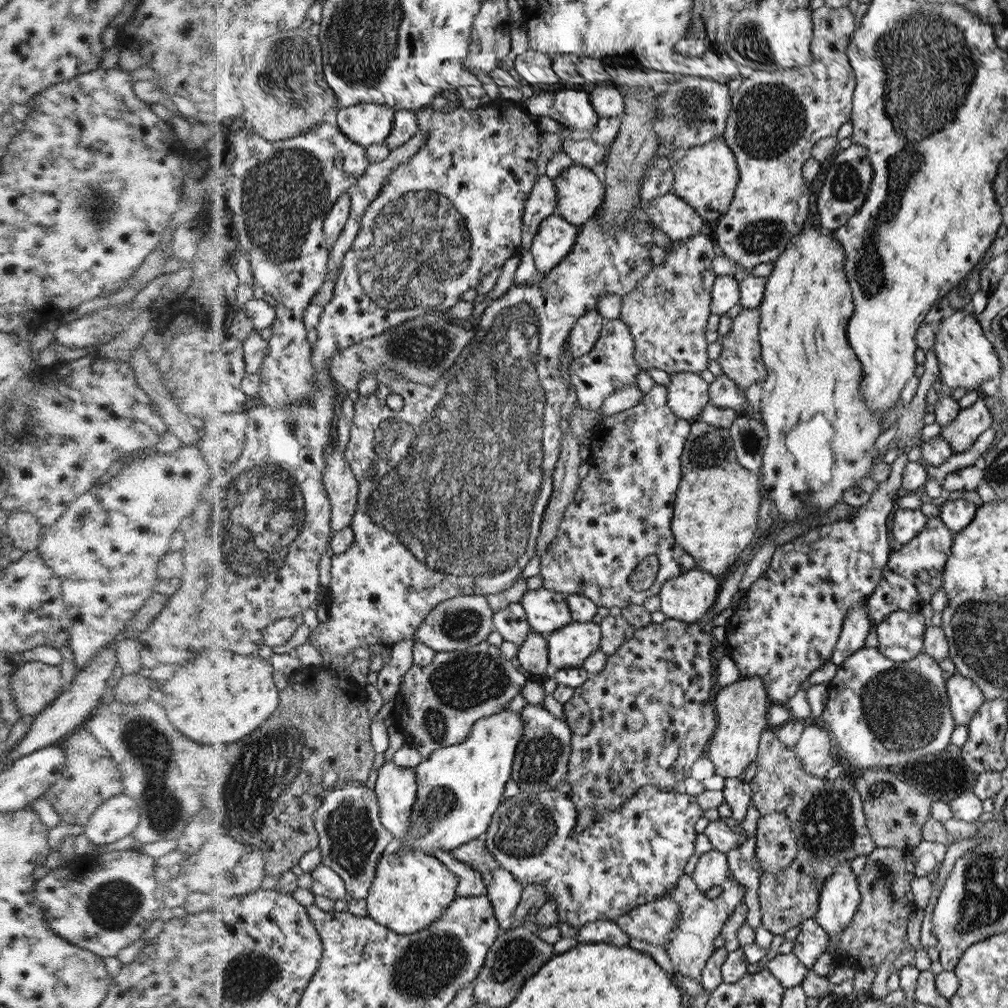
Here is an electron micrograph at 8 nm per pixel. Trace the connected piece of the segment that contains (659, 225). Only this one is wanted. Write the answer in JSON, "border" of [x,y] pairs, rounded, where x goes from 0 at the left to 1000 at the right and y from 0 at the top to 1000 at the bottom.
{"border":[[[667,190],[643,201],[642,214],[648,225],[657,229],[667,240],[683,239],[696,230],[698,218],[681,197]]]}

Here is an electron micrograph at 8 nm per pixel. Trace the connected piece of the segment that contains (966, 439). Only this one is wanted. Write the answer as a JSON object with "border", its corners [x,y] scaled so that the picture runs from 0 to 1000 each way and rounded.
{"border":[[[970,395],[962,404],[952,406],[949,414],[932,428],[946,449],[962,445],[982,423],[987,423],[976,396]]]}

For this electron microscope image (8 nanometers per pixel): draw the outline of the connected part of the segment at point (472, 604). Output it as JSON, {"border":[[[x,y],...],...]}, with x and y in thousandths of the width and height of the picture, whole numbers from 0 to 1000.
{"border":[[[456,590],[434,601],[415,624],[412,635],[420,637],[435,647],[450,647],[472,641],[482,635],[490,625],[490,605],[480,591]]]}

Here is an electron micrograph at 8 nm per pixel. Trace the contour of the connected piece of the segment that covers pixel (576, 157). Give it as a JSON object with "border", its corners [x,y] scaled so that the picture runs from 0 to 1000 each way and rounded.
{"border":[[[572,133],[569,136],[557,136],[559,150],[568,159],[569,163],[583,166],[584,168],[591,163],[599,161],[598,157],[602,157],[605,152],[604,145],[593,143],[586,137],[576,137]]]}

